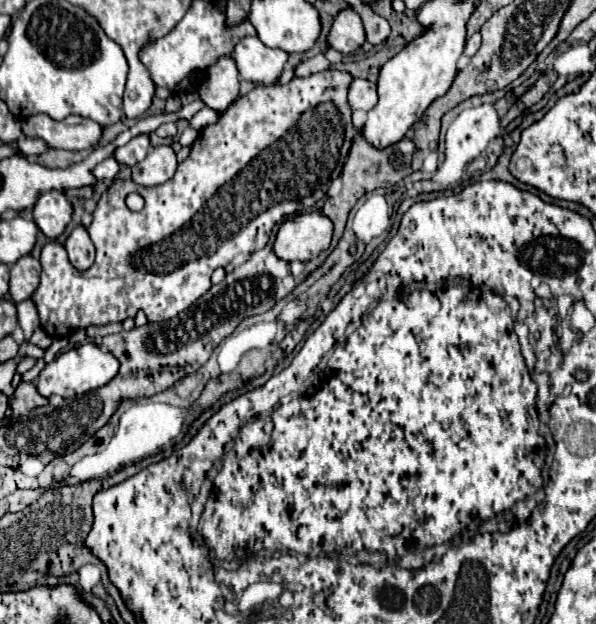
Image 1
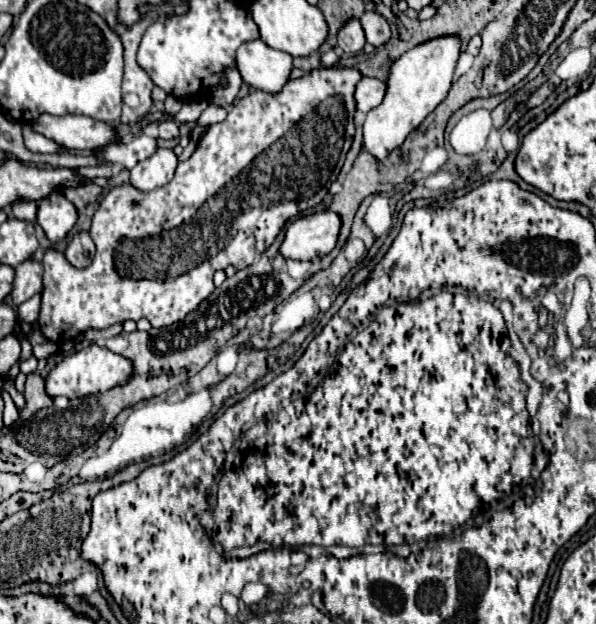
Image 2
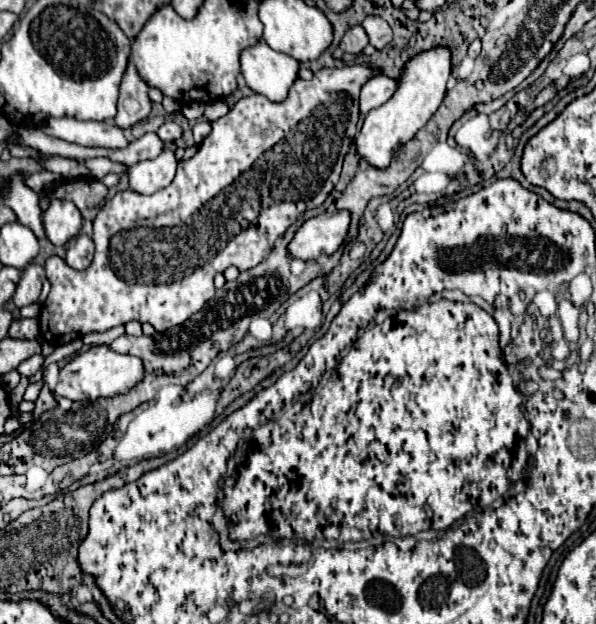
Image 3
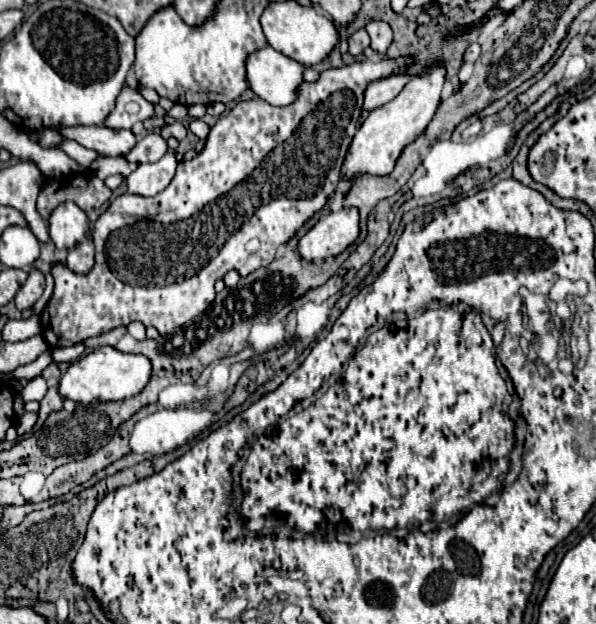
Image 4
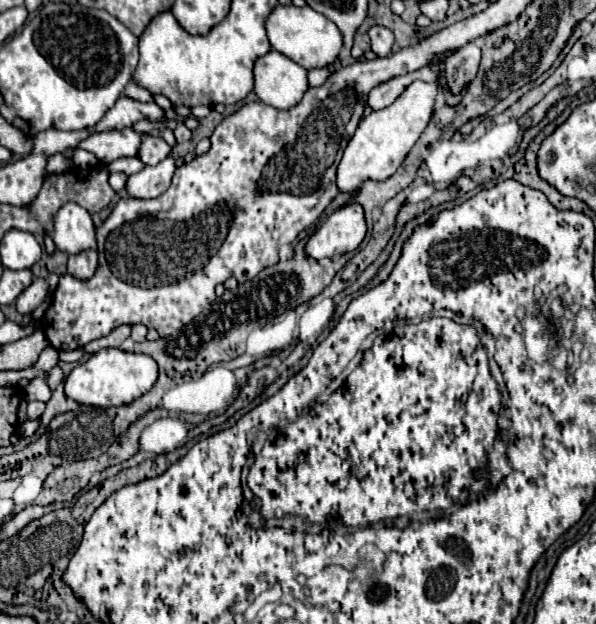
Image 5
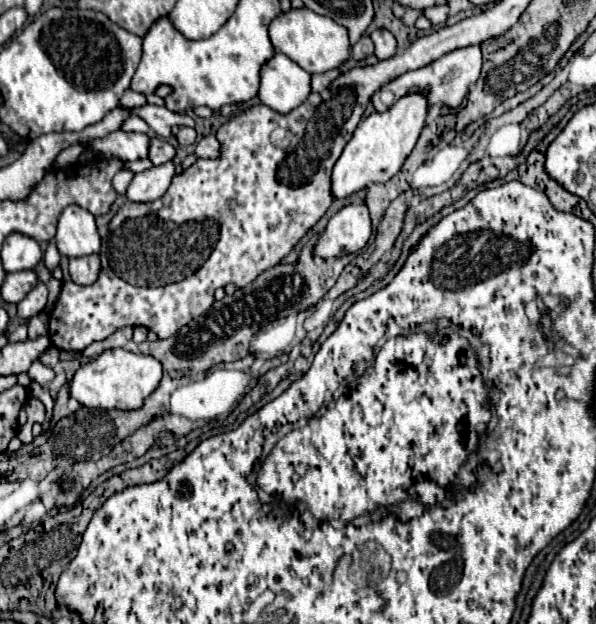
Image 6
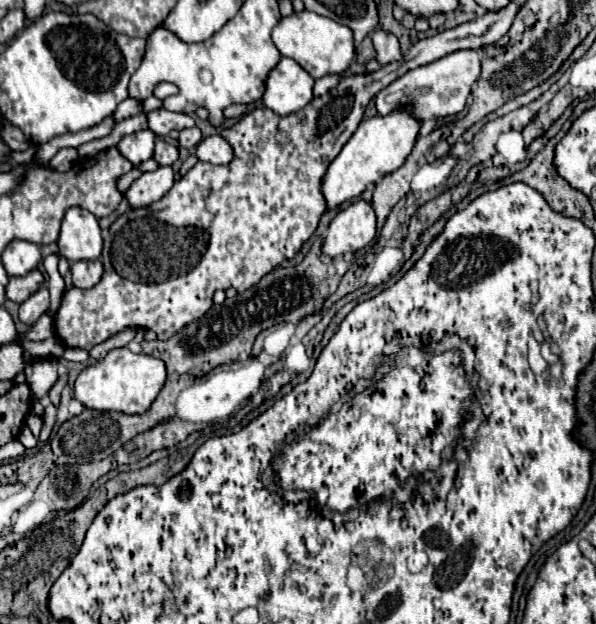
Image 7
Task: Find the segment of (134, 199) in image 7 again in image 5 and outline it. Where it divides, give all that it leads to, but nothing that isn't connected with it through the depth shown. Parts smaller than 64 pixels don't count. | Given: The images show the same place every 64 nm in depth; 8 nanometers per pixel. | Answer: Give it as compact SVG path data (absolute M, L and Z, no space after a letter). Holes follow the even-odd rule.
M172 156L164 158L156 166L144 166L140 172L128 176L126 190L134 198L156 198L170 186L174 170L176 164Z

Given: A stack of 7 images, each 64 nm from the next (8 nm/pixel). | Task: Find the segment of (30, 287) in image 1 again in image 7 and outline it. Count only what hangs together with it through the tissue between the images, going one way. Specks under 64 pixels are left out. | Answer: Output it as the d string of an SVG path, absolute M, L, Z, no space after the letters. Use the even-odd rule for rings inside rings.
M38 288L28 300L24 300L18 308L18 314L20 314L20 320L24 324L34 324L46 310L48 310L48 304L50 304L50 298L48 298L48 288Z

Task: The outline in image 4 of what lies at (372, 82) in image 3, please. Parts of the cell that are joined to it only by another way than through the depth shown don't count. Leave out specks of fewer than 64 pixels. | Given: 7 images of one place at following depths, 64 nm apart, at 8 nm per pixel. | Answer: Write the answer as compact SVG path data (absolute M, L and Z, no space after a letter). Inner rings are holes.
M398 74L374 80L372 84L368 84L368 88L364 92L364 110L370 112L370 110L380 108L386 102L394 100L406 82L408 82L408 76L398 76Z

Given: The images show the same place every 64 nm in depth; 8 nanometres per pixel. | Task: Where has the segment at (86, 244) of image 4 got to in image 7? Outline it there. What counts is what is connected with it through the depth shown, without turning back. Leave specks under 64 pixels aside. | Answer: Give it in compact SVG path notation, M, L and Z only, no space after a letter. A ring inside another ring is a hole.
M78 260L70 264L74 286L78 288L92 288L98 284L102 276L102 262L100 260Z

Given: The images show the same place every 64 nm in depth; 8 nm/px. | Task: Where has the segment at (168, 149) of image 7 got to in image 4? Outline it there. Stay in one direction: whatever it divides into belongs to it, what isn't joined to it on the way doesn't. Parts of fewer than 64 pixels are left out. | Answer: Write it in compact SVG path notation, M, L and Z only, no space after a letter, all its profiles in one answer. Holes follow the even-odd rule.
M150 132L144 138L140 138L136 142L136 146L132 148L132 152L124 154L124 158L128 162L136 162L136 164L140 164L140 162L156 162L166 154L166 150L168 150L166 140L160 134Z

